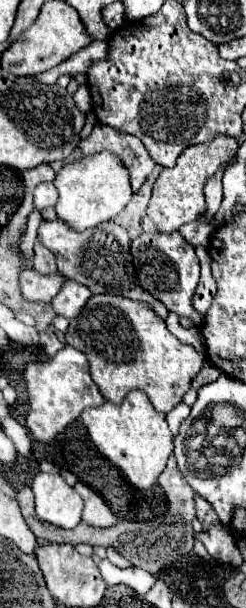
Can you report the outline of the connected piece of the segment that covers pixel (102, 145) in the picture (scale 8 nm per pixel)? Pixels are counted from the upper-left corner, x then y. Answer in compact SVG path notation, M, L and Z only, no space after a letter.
M97 123L93 127L93 133L79 143L79 149L83 155L97 153L97 151L111 151L115 155L121 155L125 167L131 173L133 191L137 191L145 183L145 179L149 177L149 173L155 167L155 161L149 157L141 139L121 133L109 125L101 125L101 123Z

